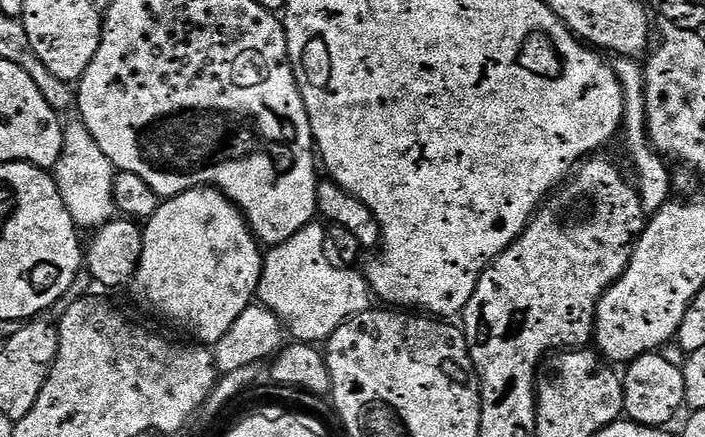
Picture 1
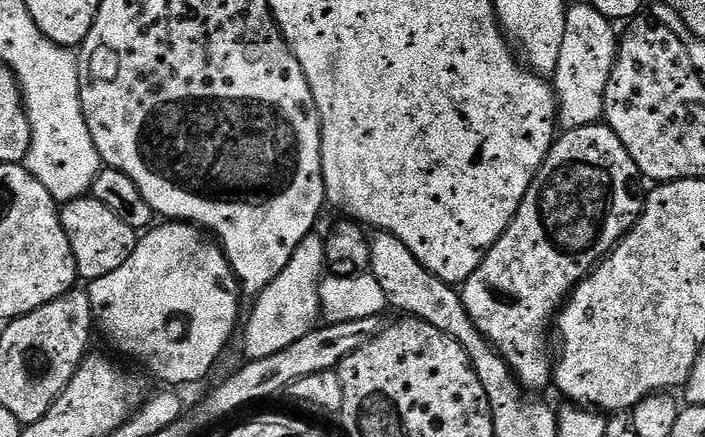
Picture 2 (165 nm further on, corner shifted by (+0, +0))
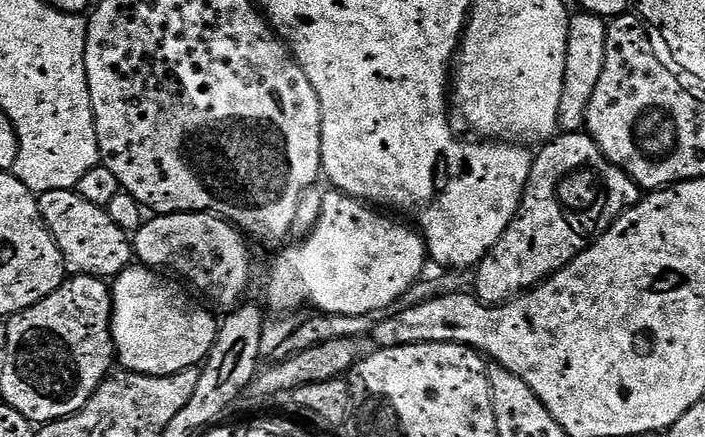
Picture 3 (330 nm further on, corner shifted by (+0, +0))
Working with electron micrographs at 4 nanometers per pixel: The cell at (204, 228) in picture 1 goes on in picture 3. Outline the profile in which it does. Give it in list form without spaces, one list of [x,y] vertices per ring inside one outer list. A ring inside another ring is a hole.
[[[129,266],[111,281],[110,287],[112,290],[112,341],[116,347],[116,360],[119,367],[125,372],[137,372],[138,374],[146,374],[147,376],[169,376],[170,374],[178,374],[187,368],[194,368],[203,365],[207,360],[210,350],[216,341],[218,331],[217,317],[212,317],[204,308],[199,308],[190,297],[184,292],[179,292],[174,285],[168,280],[163,280],[159,271],[143,266]]]

